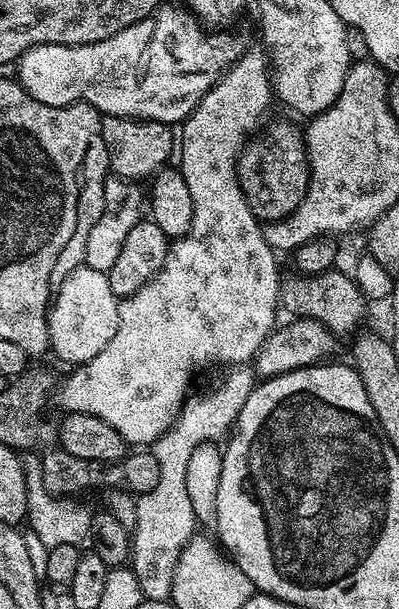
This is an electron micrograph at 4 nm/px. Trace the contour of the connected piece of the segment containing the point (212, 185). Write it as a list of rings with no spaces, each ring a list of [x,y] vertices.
[[[258,46],[258,48],[251,49],[250,52],[249,49],[242,51],[241,57],[215,81],[211,90],[207,90],[207,94],[203,94],[203,98],[197,103],[195,110],[180,125],[179,156],[181,152],[181,163],[179,163],[179,169],[183,178],[186,179],[187,187],[191,192],[191,203],[194,207],[190,230],[185,236],[174,239],[170,243],[167,258],[161,269],[155,274],[155,278],[148,280],[134,296],[124,297],[120,301],[121,313],[119,314],[119,326],[115,330],[115,338],[111,338],[111,342],[107,342],[107,346],[103,346],[103,350],[99,350],[99,354],[95,354],[95,358],[91,358],[85,364],[76,365],[70,371],[73,373],[62,382],[61,404],[65,407],[66,413],[82,412],[83,414],[91,414],[95,418],[103,418],[103,422],[107,422],[107,426],[115,426],[115,430],[123,437],[126,445],[151,446],[176,420],[181,405],[185,403],[187,393],[190,391],[190,389],[188,390],[189,379],[192,378],[193,372],[207,367],[208,364],[248,365],[264,345],[265,339],[274,331],[277,324],[275,323],[277,312],[279,313],[279,293],[281,290],[281,280],[279,275],[277,276],[278,257],[275,255],[273,247],[265,241],[262,225],[253,215],[248,202],[245,201],[245,195],[237,181],[237,157],[241,149],[245,147],[245,141],[262,127],[263,121],[266,119],[264,116],[269,112],[269,103],[274,103],[274,100],[275,93],[269,58],[266,49]]]

